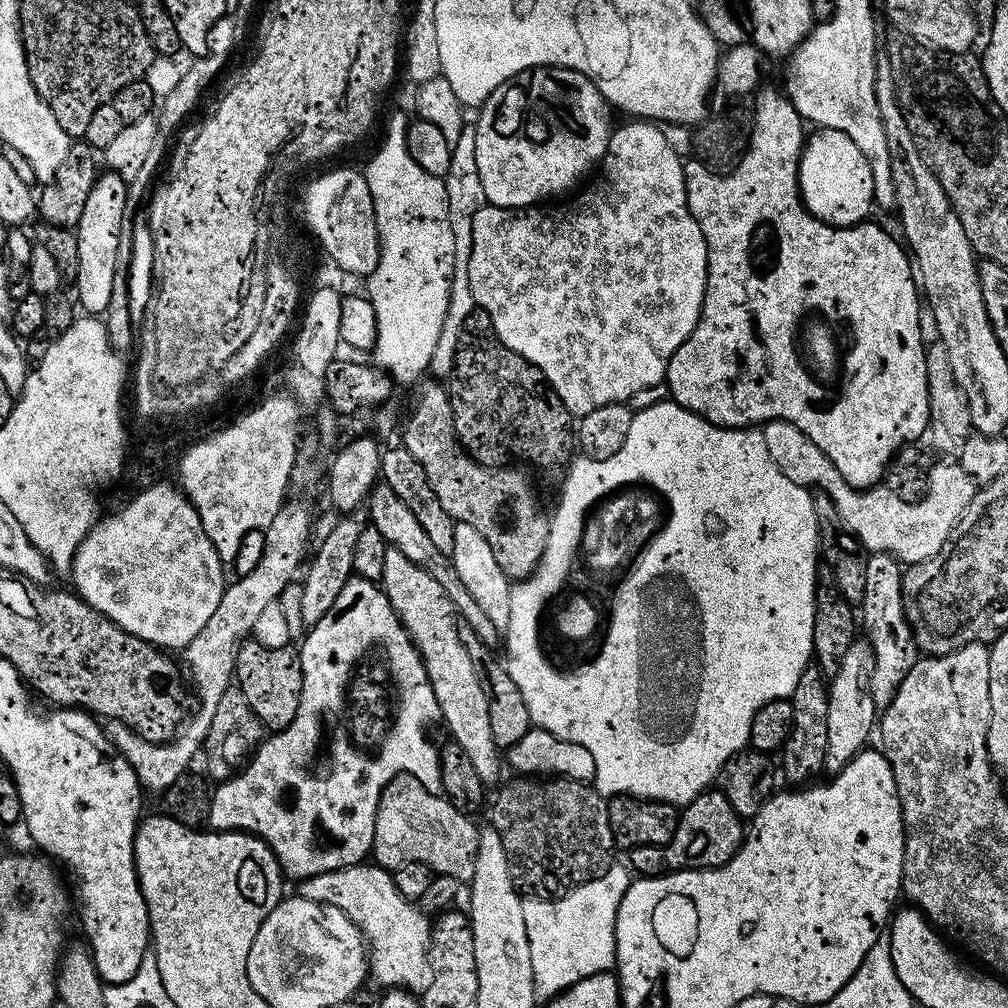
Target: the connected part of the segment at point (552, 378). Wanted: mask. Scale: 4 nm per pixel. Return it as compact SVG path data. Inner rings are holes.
M628 122L632 124L624 124L613 131L612 137L608 139L608 149L602 161L602 167L599 169L601 180L597 182L593 188L588 188L581 194L577 200L572 200L569 204L560 204L557 208L544 208L548 206L533 206L530 208L499 208L493 204L486 203L484 208L477 211L473 216L473 249L470 250L469 262L469 282L470 290L473 292L473 298L476 299L476 307L484 308L486 314L490 314L490 322L494 322L494 332L496 337L508 347L514 350L522 358L526 358L538 370L542 370L544 377L548 379L548 385L558 394L558 398L562 398L562 402L568 407L573 417L579 418L590 414L590 410L594 410L598 406L606 406L607 404L615 404L617 402L627 402L632 394L646 387L654 386L661 383L667 377L668 363L674 354L674 350L678 350L678 346L682 346L682 342L686 342L686 338L694 330L694 326L700 317L702 310L702 302L704 301L704 291L706 290L706 278L708 277L708 247L704 241L702 230L698 226L698 222L690 214L690 206L686 202L686 182L684 181L684 160L679 154L674 152L673 147L663 137L663 132L659 126L652 122Z

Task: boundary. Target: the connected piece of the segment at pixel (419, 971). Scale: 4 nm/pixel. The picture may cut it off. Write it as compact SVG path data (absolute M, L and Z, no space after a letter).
M375 862L355 864L318 876L308 876L298 884L299 895L323 906L336 907L360 928L367 947L376 951L376 969L370 976L385 989L407 989L423 993L428 986L428 953L432 946L433 925L413 901L396 889L393 873Z

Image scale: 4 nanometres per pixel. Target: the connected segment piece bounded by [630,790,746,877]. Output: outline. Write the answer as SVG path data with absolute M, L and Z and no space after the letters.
M705 790L695 796L681 811L678 830L674 830L670 843L665 844L663 848L638 846L631 849L630 868L641 877L686 872L689 868L721 868L736 855L740 845L744 843L745 835L745 821L734 810L732 803L724 797L723 792Z

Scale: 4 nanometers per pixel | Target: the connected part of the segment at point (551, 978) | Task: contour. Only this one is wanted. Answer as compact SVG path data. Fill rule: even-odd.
M613 863L607 874L576 887L565 896L542 900L529 897L524 900L523 918L526 925L527 942L530 945L530 962L534 978L534 992L537 1005L547 1005L553 997L560 995L570 985L596 973L611 971L616 962L616 920L618 906L632 881L627 865Z

